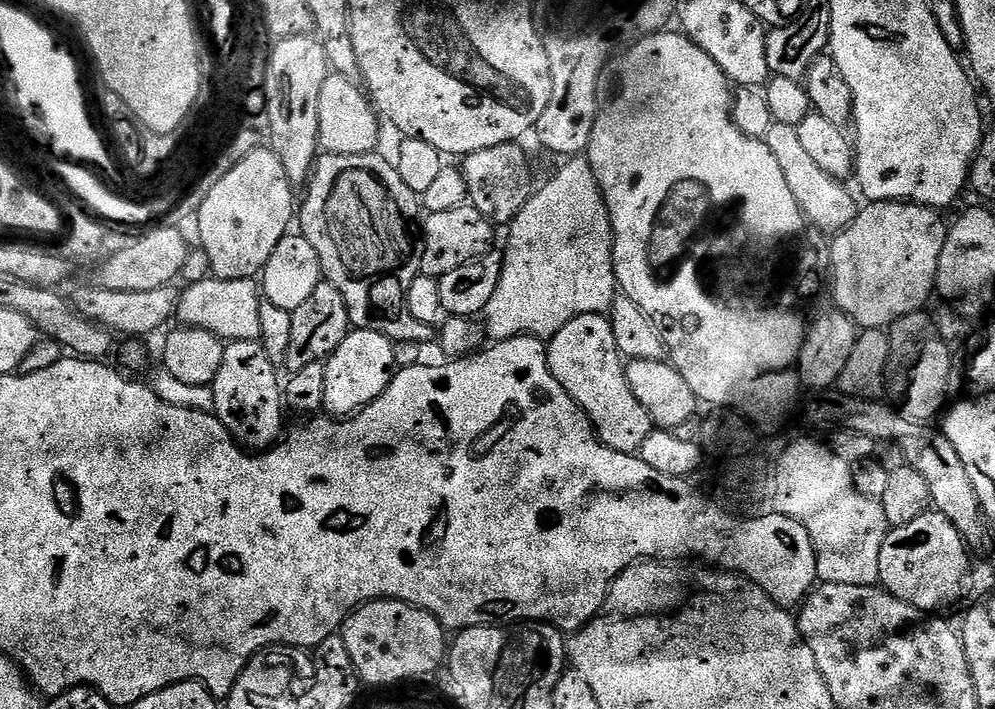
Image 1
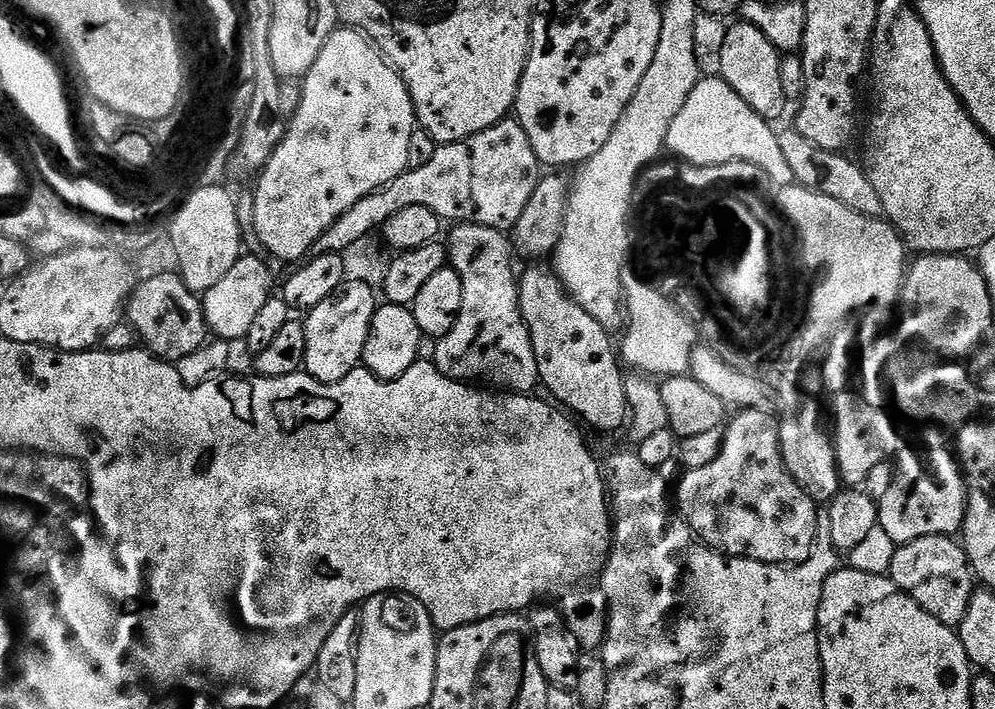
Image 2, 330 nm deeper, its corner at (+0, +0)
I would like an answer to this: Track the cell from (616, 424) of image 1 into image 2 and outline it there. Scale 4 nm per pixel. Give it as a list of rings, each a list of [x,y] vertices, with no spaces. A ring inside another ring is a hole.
[[[532,266],[518,280],[520,312],[532,339],[540,384],[552,391],[553,401],[561,400],[556,402],[581,421],[584,419],[590,427],[600,432],[623,429],[628,418],[625,373],[620,372],[622,364],[614,344],[612,348],[609,329],[602,327],[579,302],[569,296],[559,276],[548,272],[539,272],[536,266]]]

